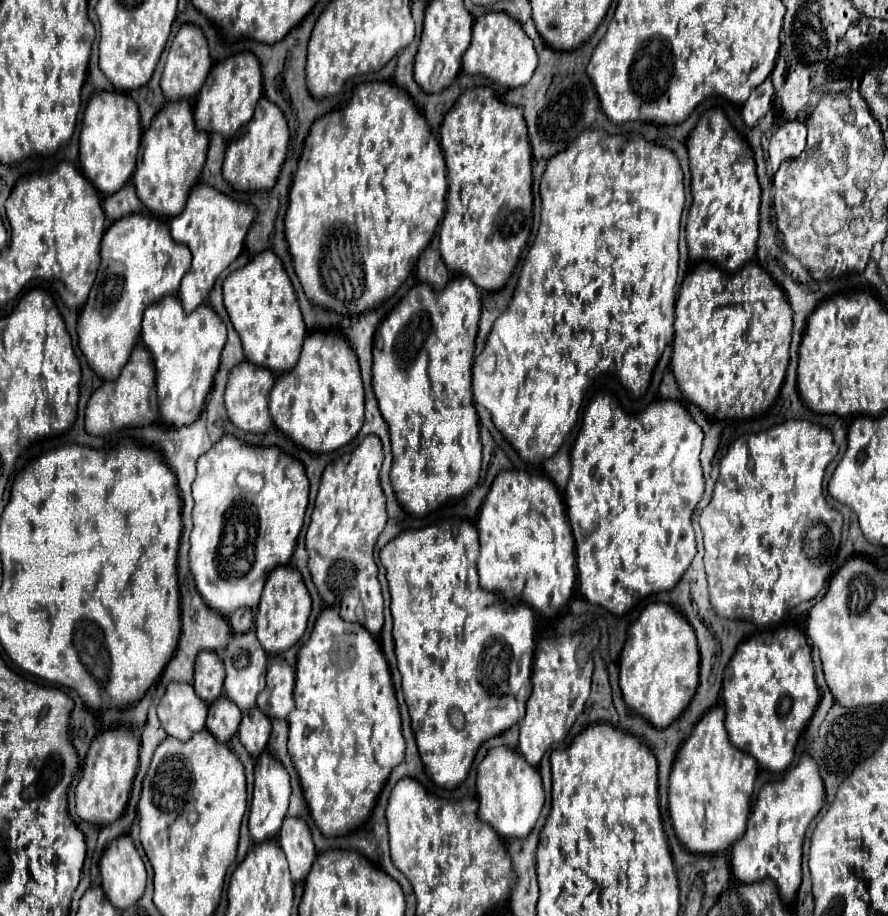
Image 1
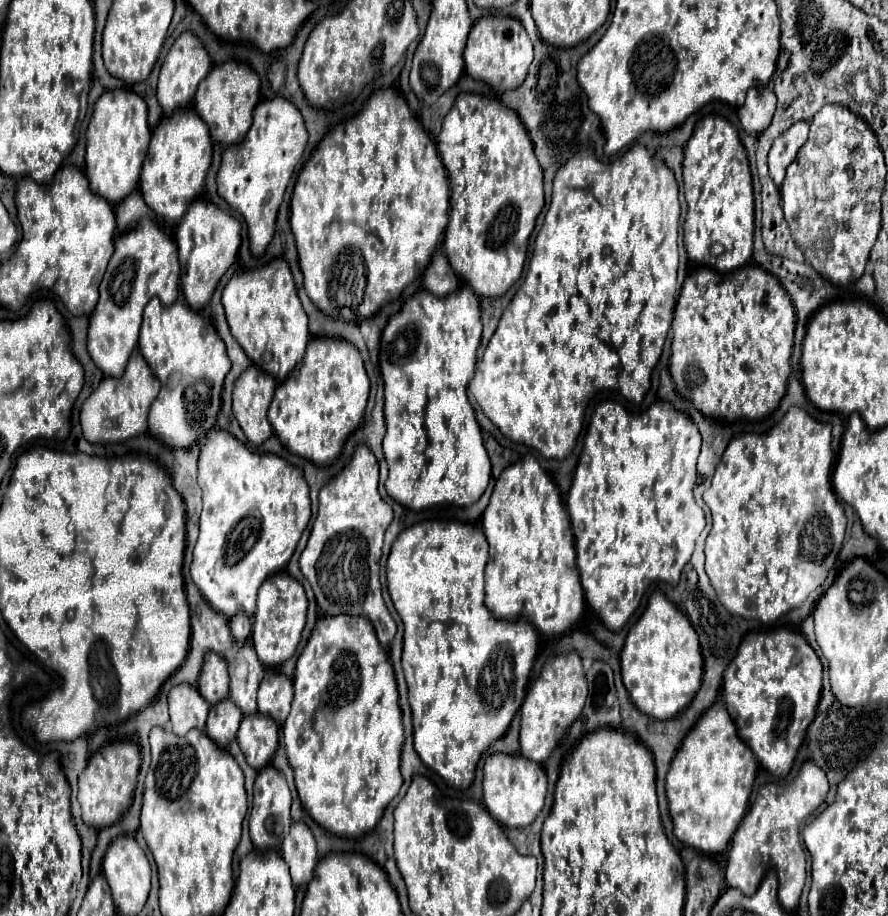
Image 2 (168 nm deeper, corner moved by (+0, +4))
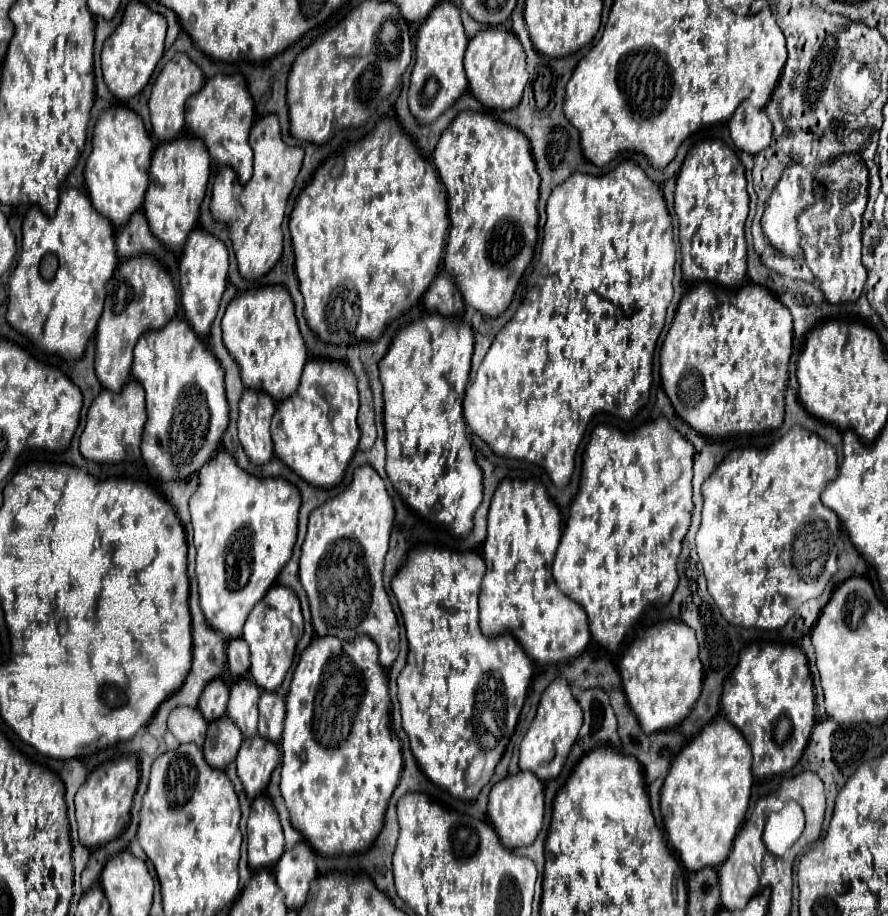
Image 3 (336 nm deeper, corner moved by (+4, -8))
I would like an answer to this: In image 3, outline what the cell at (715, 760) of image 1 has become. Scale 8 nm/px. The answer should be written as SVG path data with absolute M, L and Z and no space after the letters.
M715 717L673 759L661 787L661 813L667 839L687 871L719 867L729 855L751 797L751 757L745 737L727 719Z

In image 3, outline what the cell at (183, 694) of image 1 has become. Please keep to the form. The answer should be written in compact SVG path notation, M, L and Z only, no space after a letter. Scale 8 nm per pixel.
M189 707L173 709L167 727L179 743L195 743L201 747L205 741L207 721L201 717L199 709L189 709Z

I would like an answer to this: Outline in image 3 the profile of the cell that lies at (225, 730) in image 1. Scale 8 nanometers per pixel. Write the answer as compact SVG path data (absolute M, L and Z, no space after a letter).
M227 715L217 721L211 721L203 743L205 759L209 761L211 767L225 769L237 757L241 741L243 741L243 735L239 727Z

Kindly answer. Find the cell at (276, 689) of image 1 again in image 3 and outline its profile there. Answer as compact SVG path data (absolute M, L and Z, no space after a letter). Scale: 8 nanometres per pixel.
M261 691L259 697L259 735L279 743L285 721L285 699L275 691Z

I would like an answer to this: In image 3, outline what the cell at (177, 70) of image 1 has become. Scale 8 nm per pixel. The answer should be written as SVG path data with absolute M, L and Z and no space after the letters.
M175 53L171 61L165 63L163 71L153 83L151 97L149 97L149 109L151 109L151 123L153 123L153 133L161 141L171 141L173 137L179 137L185 129L185 101L189 95L197 93L201 85L205 83L205 77L201 69L185 55L185 53Z

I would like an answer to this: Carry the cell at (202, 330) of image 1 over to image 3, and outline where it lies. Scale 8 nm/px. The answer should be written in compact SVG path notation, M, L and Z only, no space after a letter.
M173 317L169 325L143 333L135 345L133 377L145 389L147 423L141 439L141 457L153 475L163 481L189 477L219 449L229 423L225 399L225 371L209 347L199 341L189 323Z

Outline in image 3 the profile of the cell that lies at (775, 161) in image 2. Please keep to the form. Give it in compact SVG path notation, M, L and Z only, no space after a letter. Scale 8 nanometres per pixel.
M789 163L781 171L781 179L777 181L777 185L775 185L775 189L767 201L765 213L763 213L763 231L769 237L769 241L773 243L773 247L777 247L779 251L783 251L787 255L799 255L801 253L795 217L797 217L797 213L801 213L801 209L805 209L811 203L813 203L811 171L805 169L801 163Z

